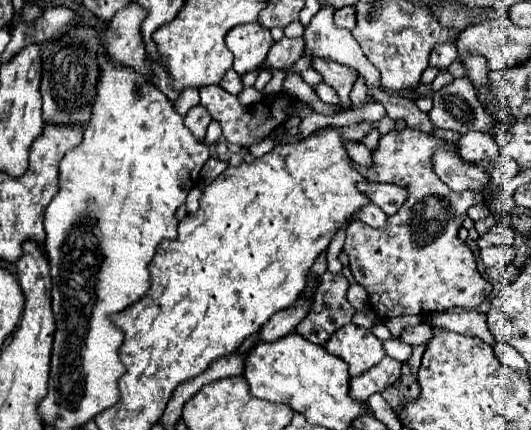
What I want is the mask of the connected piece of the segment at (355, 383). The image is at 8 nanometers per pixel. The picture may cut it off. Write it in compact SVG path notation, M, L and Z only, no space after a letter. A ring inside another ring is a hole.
M384 356L378 366L370 368L368 372L356 378L350 378L350 396L358 402L366 402L372 394L392 386L400 376L400 368L402 368L402 362L390 356Z

